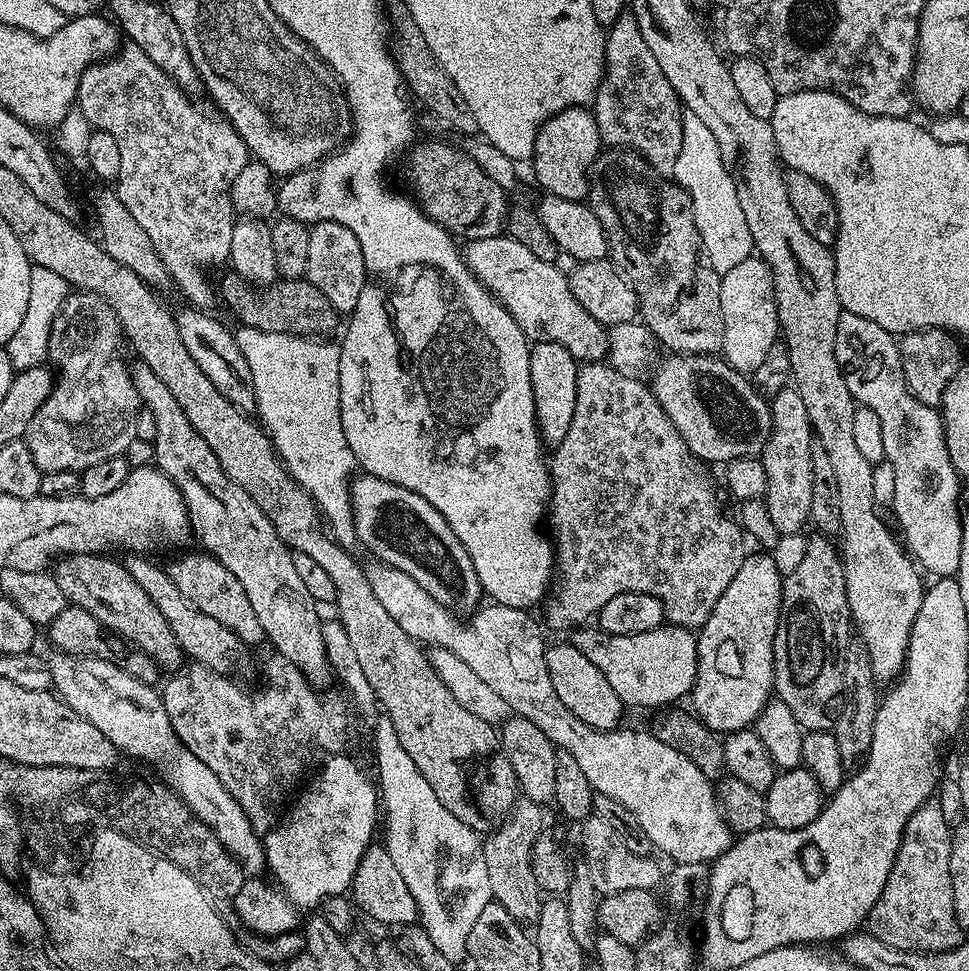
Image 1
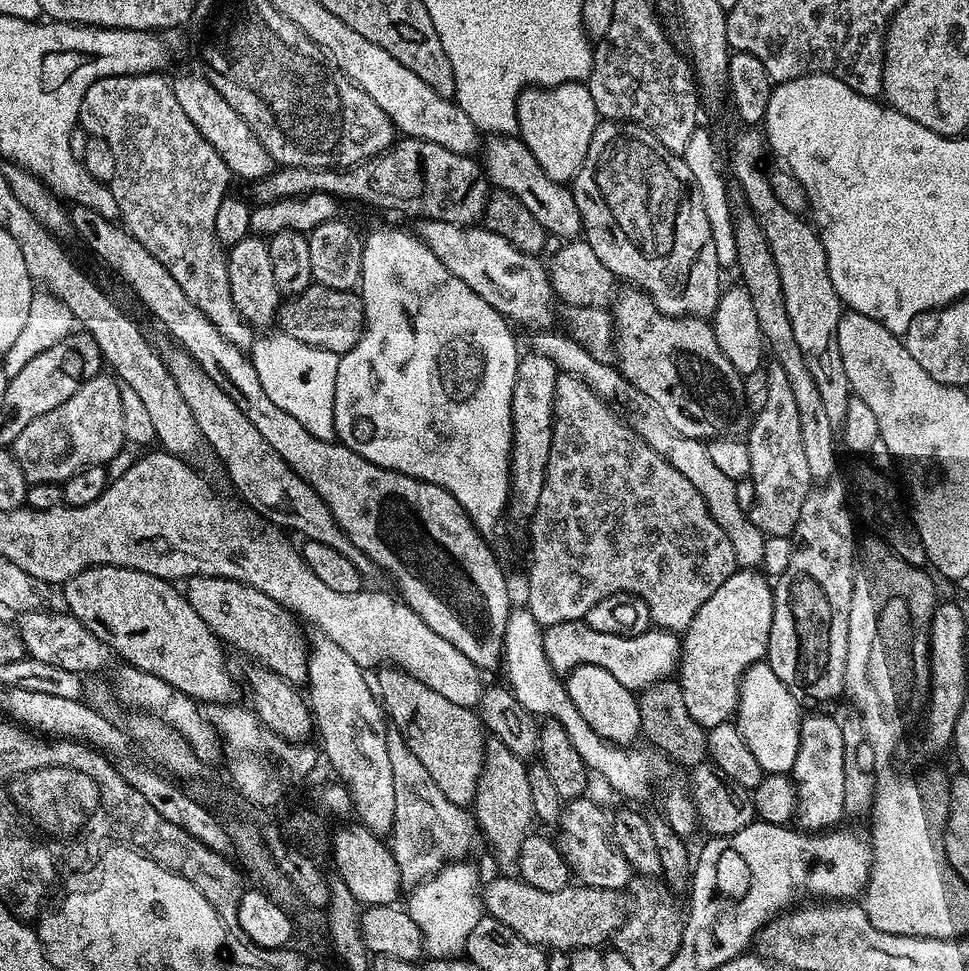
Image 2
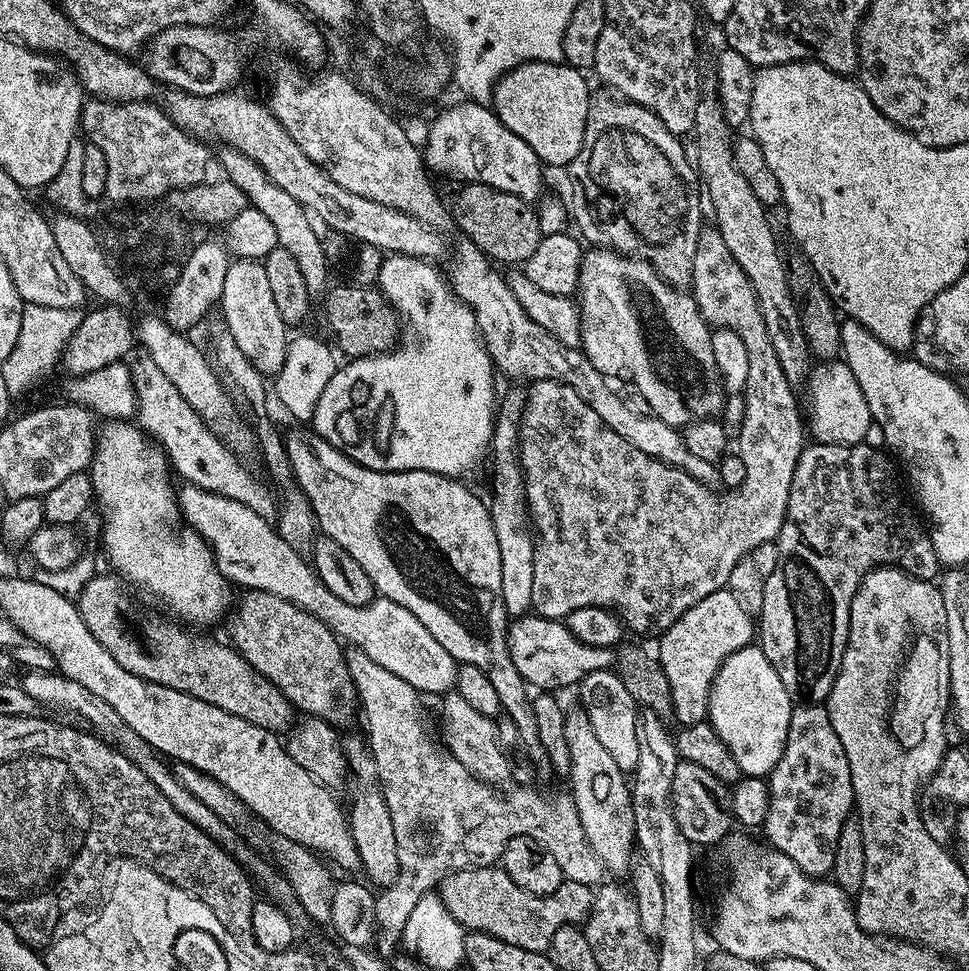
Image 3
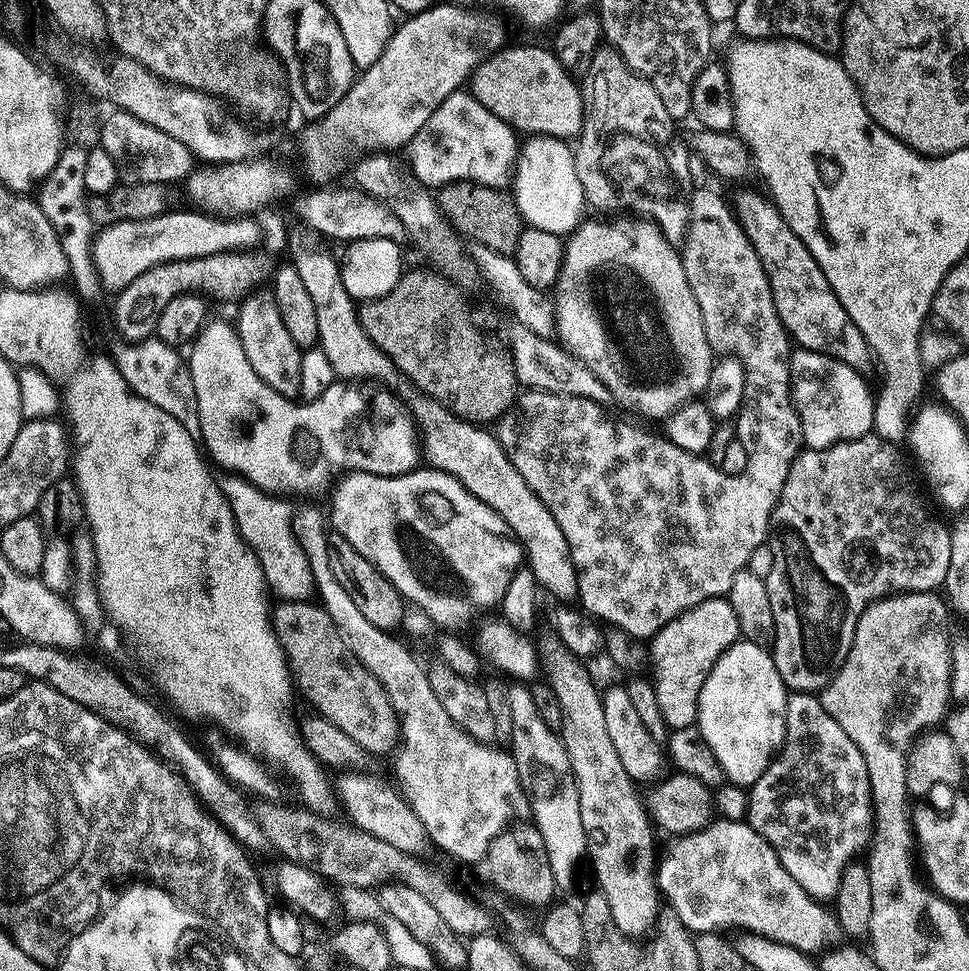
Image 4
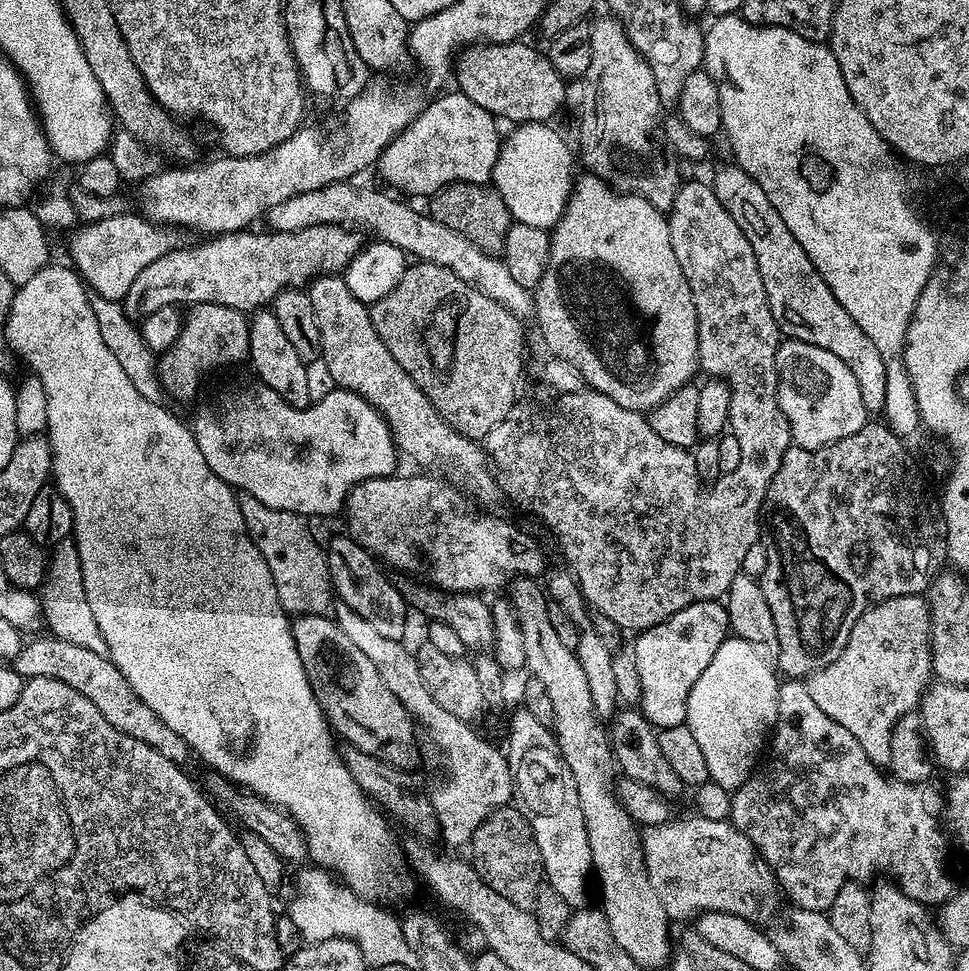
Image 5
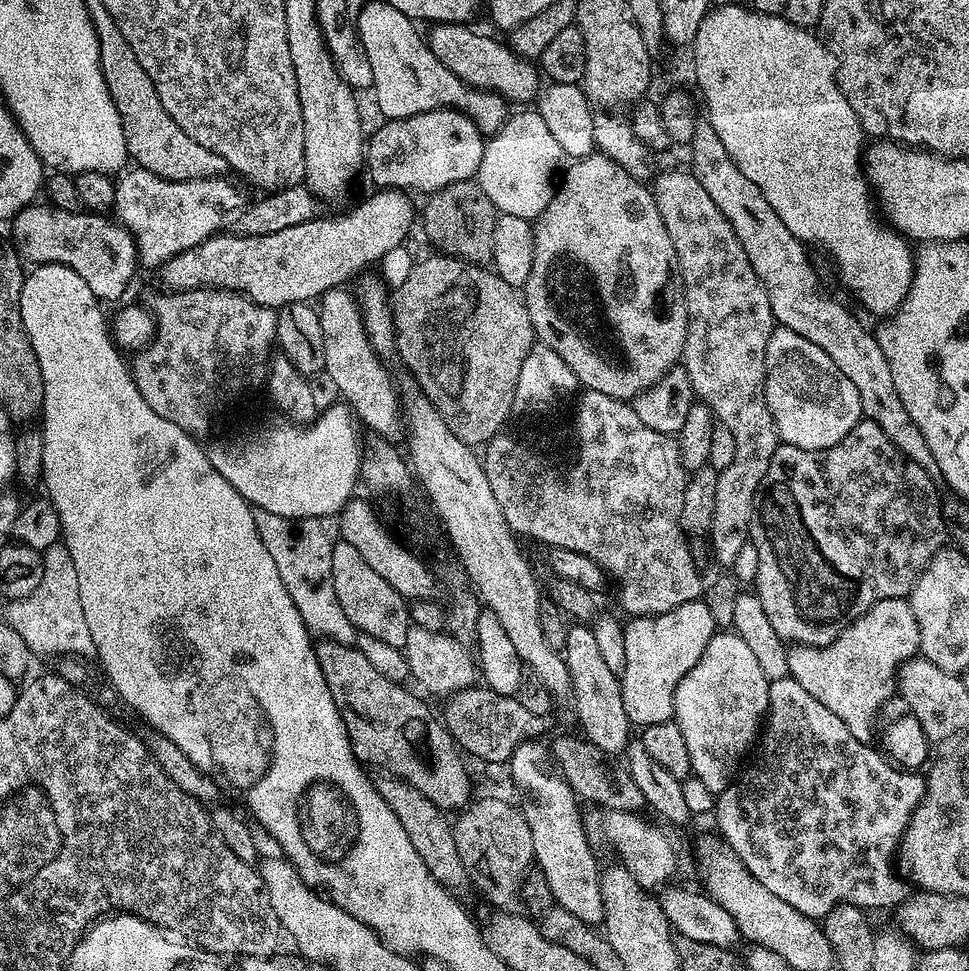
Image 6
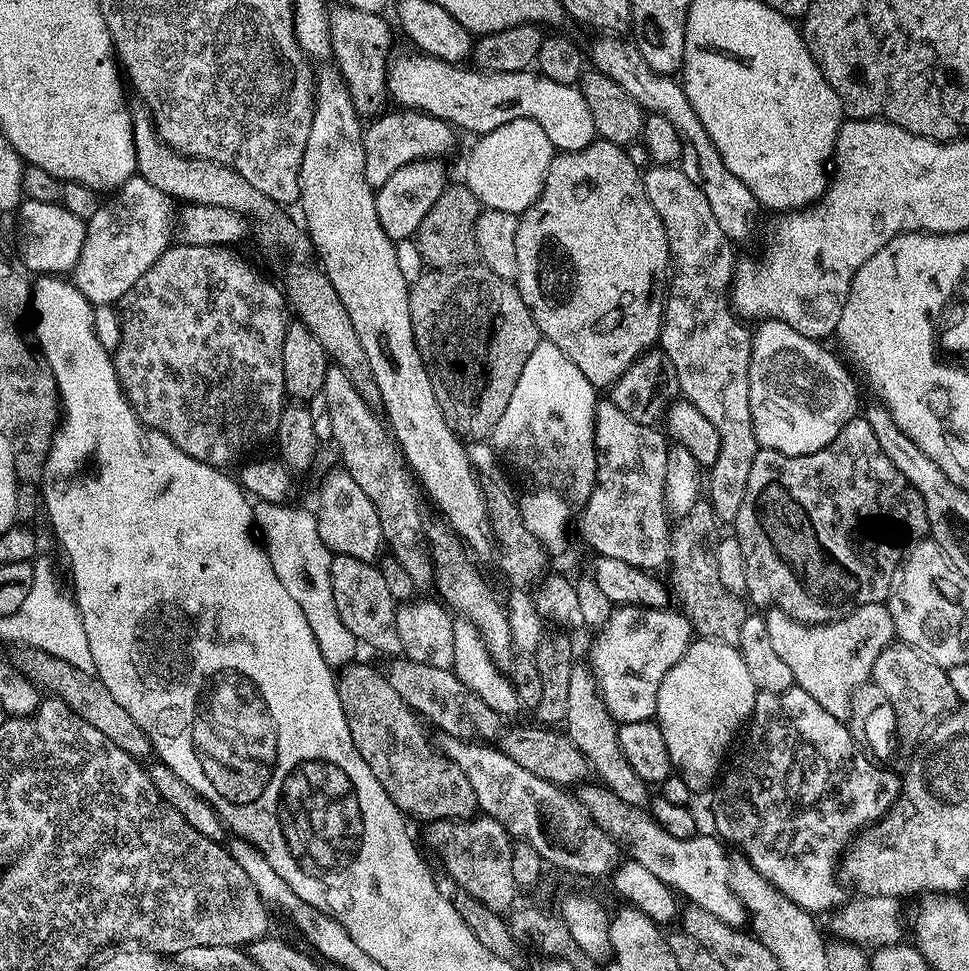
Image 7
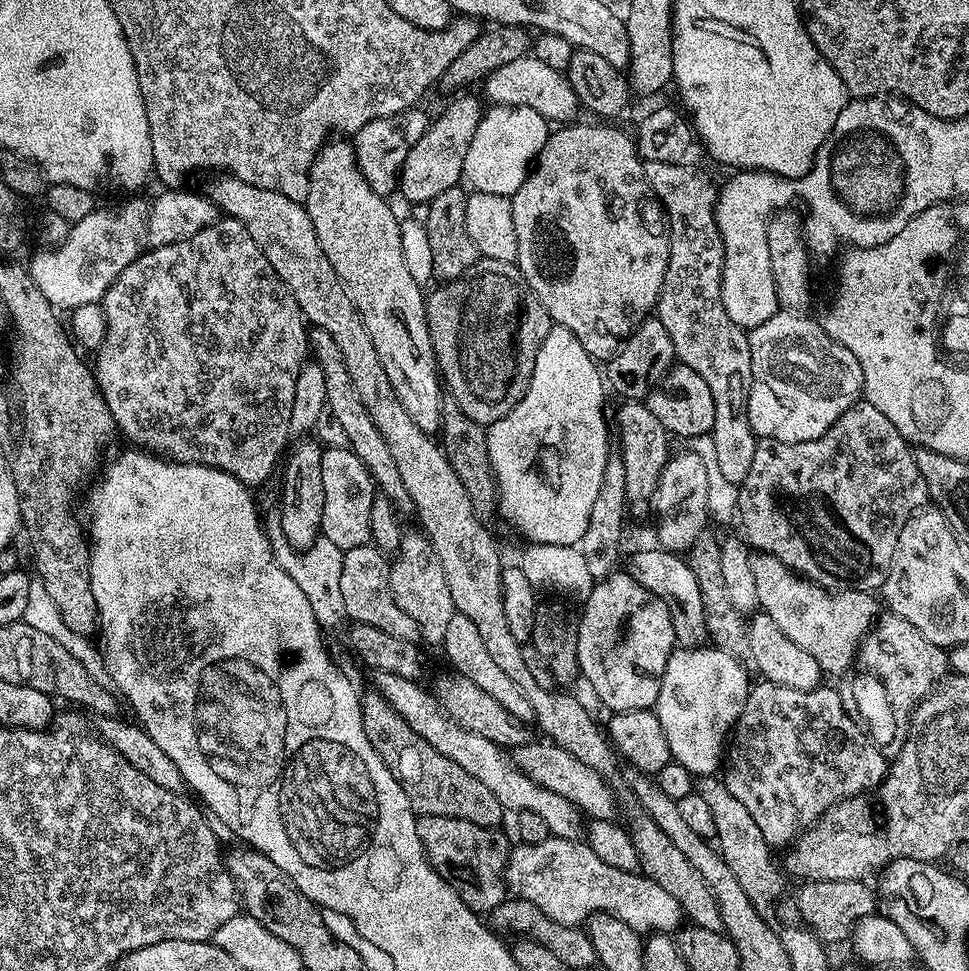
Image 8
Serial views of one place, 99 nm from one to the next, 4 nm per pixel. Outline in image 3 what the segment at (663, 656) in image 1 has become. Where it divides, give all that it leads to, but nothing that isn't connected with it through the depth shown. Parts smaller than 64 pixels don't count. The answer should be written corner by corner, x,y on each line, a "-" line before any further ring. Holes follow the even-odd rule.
535,614
517,616
509,623
508,649
524,683
536,690
557,690
568,688
571,684
572,687
579,685
590,673
611,669
614,664
613,649
587,645
564,622

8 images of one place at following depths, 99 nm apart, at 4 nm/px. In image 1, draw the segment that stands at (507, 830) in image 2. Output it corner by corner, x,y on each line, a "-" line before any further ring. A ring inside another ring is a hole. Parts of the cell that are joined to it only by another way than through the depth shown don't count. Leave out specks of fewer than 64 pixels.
517,799
508,817
483,841
486,875
490,877
493,901
501,904
515,920
521,922
535,922
539,917
542,900
534,882
532,851
534,842
545,831
544,812
545,809
532,800

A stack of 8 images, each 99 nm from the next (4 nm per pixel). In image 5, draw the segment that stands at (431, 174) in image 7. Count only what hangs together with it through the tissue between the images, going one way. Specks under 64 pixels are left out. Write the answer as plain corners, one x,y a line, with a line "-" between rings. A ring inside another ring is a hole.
323,224
322,226
306,226
297,232
274,232
271,230
263,230
264,232
252,232
256,230
241,230
239,232
225,232
223,234
213,235
205,244
196,244
193,248
173,247
172,251
162,254
162,258
158,258
154,262
150,262
150,266
146,266
146,270
142,270
142,274
138,274
138,278
134,278
134,282
130,286
130,290
124,295
123,307
128,319
133,322
139,322
145,316
149,316
154,310
162,310
162,306
191,306
193,304
221,304
222,306
230,306
237,308
240,312
251,314
257,310
263,309
265,306
271,305
275,296
284,288
293,286
304,286
313,278
324,274
340,274
345,271
349,262
360,252
362,240
360,240
359,231
349,230
342,224

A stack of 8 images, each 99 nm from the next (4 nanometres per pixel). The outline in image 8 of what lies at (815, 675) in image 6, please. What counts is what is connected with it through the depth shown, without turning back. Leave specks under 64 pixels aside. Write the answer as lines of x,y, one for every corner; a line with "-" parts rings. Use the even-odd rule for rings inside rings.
756,554
751,559
759,607
774,618
780,630
812,654
821,671
828,676
840,676
852,663
855,665
861,645
878,616
877,597
871,592
835,592
821,588
773,556

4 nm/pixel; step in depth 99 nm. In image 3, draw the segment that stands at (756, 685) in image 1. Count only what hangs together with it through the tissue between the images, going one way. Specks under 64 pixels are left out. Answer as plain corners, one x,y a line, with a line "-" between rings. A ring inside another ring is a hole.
721,590
702,598
698,606
690,606
674,626
659,637
660,665
666,670
670,682
672,713
677,725
703,724
708,719
708,699
712,696
712,683
718,670
730,654
749,647
754,640
754,616
744,607
737,593

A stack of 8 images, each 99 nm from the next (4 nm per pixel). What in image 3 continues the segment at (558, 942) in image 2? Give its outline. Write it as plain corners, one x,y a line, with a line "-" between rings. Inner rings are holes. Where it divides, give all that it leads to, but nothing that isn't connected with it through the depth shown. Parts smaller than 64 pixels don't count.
493,866
451,872
440,881
438,895
465,930
485,932
494,938
502,938
502,942
510,942
510,946
522,946
522,950
547,953
560,928
577,925
587,919
591,912
594,892
591,885
564,880
553,895
536,895
530,890
522,890
522,886
518,886
518,882
514,882
514,878
510,878
510,874
506,874
503,867

